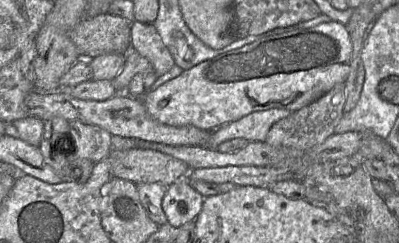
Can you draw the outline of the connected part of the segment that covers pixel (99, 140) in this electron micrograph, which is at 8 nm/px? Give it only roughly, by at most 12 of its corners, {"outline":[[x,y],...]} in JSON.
{"outline":[[68,121],[69,167],[80,159],[95,164],[109,156],[109,132]]}

